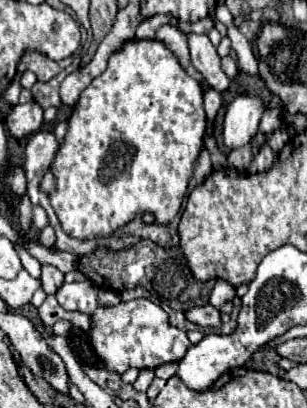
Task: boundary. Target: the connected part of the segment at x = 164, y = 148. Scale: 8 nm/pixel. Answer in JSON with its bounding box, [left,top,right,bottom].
[50,40,206,240]

